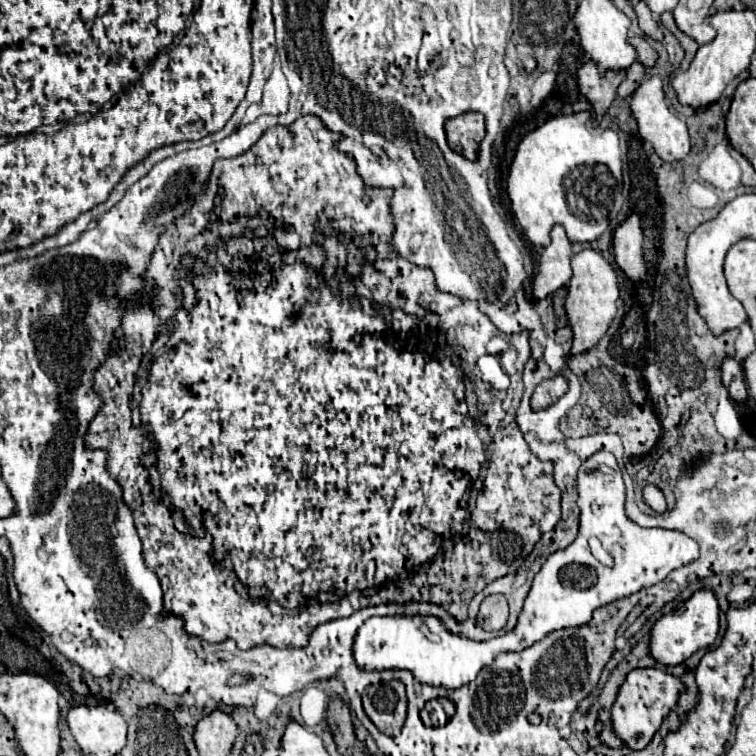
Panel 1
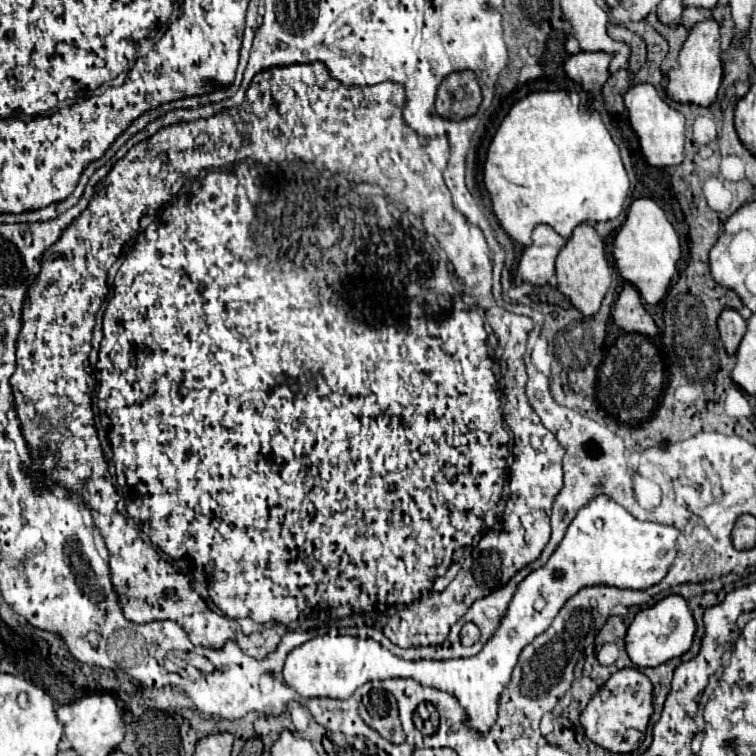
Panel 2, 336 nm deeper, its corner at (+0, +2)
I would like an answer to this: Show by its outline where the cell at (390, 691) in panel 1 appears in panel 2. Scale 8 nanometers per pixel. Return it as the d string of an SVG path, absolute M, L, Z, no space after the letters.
M371 689L369 703L361 707L361 719L387 741L395 745L405 741L405 733L399 721L397 701L391 693L383 689Z

